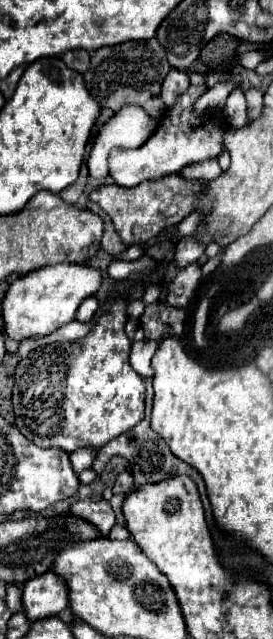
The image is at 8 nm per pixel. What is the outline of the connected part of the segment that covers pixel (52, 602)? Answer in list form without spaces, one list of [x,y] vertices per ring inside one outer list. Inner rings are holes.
[[[49,570],[39,578],[31,578],[31,582],[23,588],[23,610],[31,620],[47,618],[59,614],[69,606],[69,590],[67,582]]]

